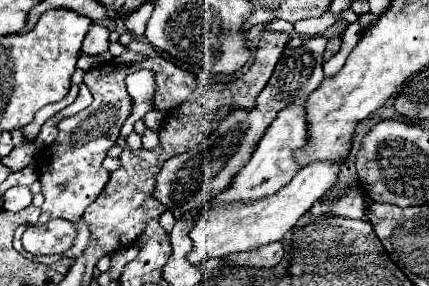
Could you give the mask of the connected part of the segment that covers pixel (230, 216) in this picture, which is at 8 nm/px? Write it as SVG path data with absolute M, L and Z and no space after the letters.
M313 161L307 167L303 167L289 185L285 185L275 195L255 201L251 205L223 205L215 209L207 209L203 217L197 221L195 229L191 229L193 239L193 251L189 255L191 263L201 263L205 259L213 257L225 257L235 251L247 251L257 249L273 241L281 241L283 235L295 227L295 223L313 207L315 201L323 197L323 193L335 185L339 171L339 161Z

